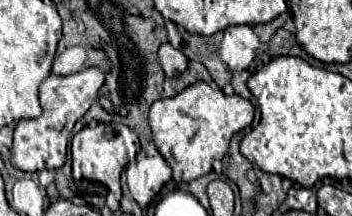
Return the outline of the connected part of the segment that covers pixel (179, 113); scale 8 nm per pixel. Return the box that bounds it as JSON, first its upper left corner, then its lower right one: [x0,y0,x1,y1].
[150,82,254,182]

